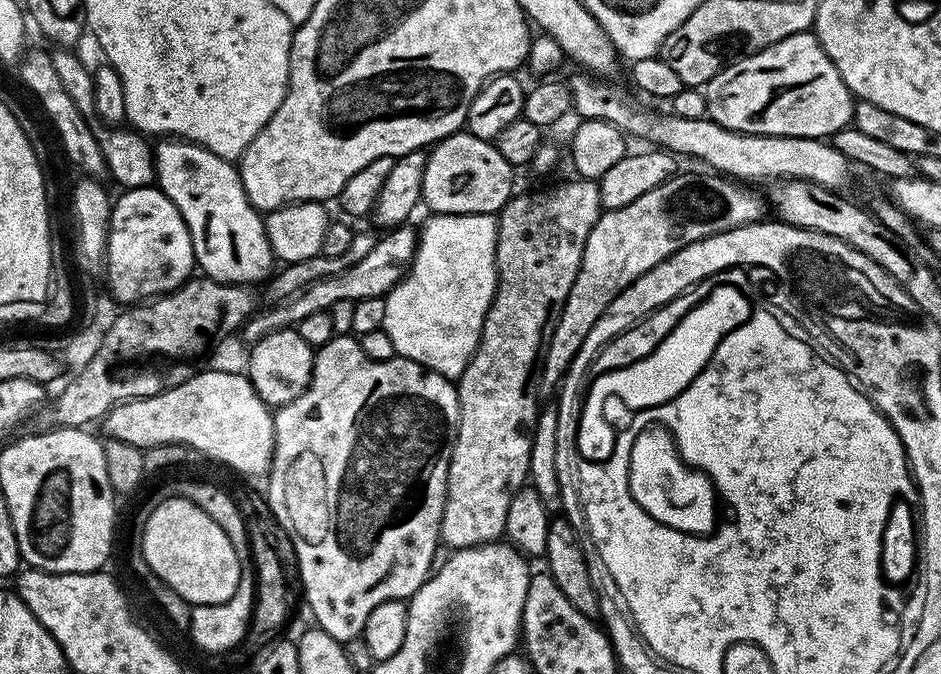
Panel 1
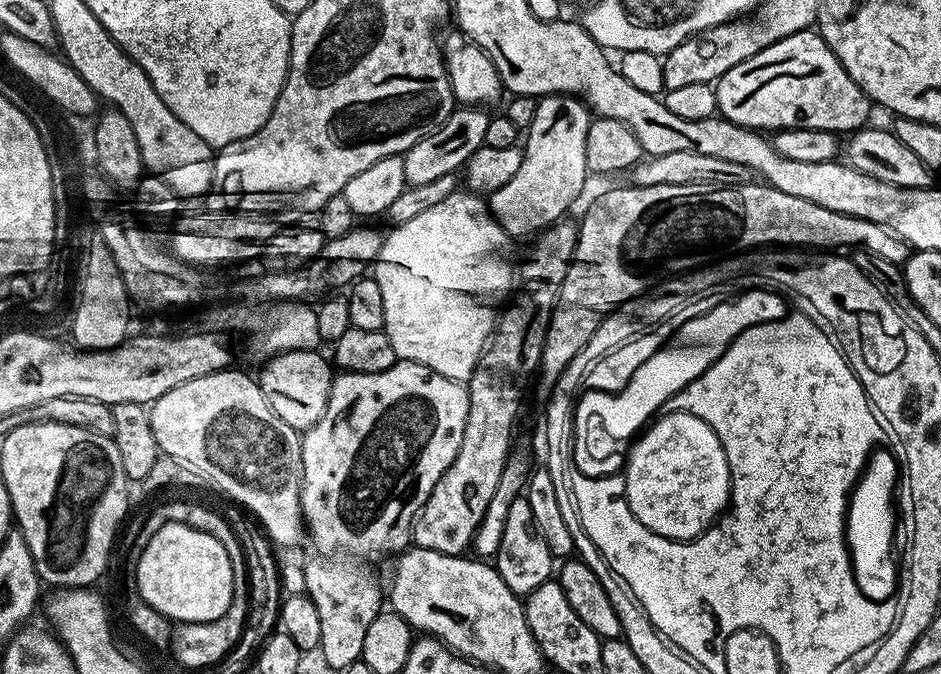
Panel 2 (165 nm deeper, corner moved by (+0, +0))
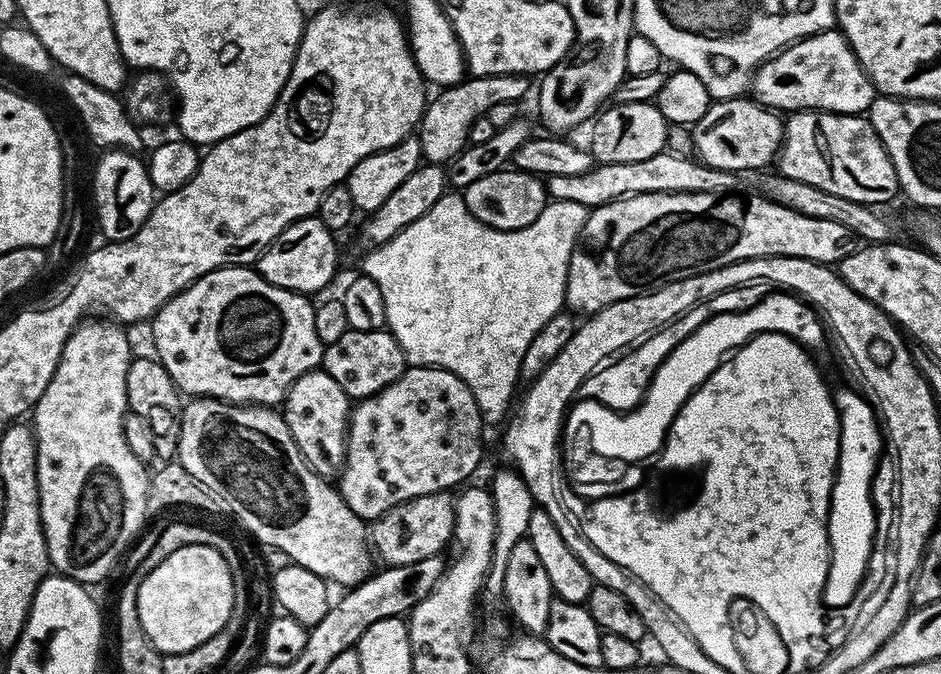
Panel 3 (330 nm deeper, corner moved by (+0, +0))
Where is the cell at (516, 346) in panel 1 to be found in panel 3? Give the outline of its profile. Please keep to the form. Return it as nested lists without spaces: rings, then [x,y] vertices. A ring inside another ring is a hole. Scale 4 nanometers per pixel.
[[[447,491],[431,492],[404,504],[395,504],[389,512],[371,521],[370,544],[375,555],[384,559],[385,565],[422,562],[422,558],[441,555],[447,544],[449,547],[455,525],[456,505],[453,497]]]

